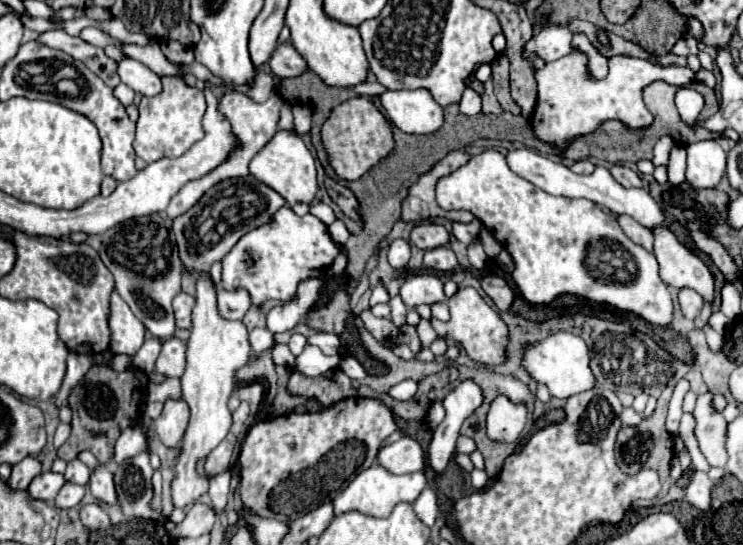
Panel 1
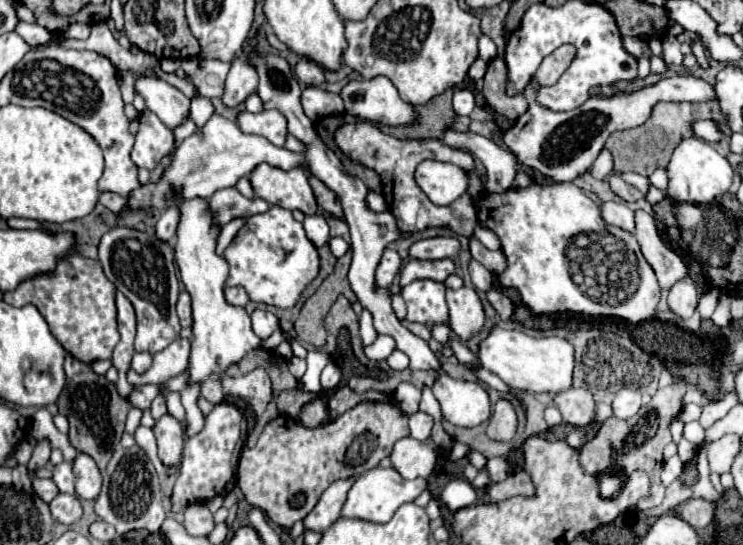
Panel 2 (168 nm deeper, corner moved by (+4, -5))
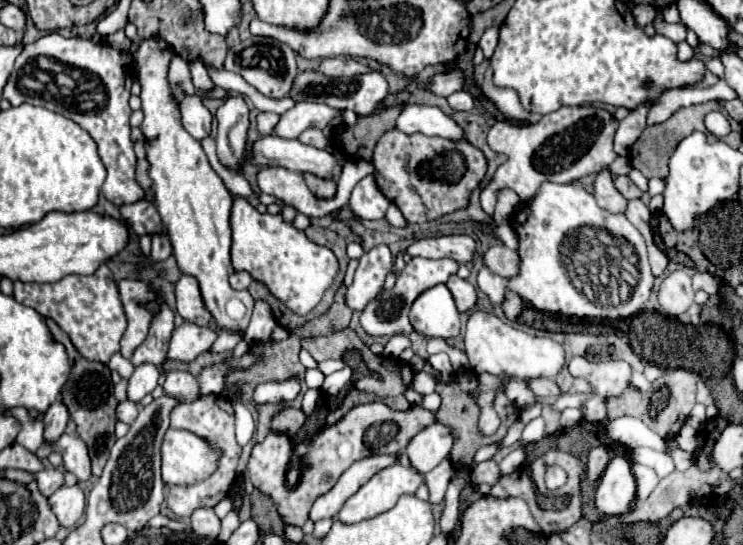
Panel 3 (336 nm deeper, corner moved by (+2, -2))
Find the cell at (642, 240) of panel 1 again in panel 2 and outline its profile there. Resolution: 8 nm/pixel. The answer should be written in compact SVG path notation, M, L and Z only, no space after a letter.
M605 201L601 205L601 213L609 225L615 225L615 227L621 227L621 229L633 233L633 211L627 205L615 203L615 201Z

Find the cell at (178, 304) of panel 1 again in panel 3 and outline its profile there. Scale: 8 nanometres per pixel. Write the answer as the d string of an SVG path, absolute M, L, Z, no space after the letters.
M181 276L181 280L175 284L175 298L177 312L183 316L183 320L197 326L207 326L211 322L211 314L203 306L201 292L193 276Z

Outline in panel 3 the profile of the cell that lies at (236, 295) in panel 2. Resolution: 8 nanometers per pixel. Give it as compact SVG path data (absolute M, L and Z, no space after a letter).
M233 272L229 276L229 282L231 282L231 288L235 290L247 290L251 284L251 276L247 272Z

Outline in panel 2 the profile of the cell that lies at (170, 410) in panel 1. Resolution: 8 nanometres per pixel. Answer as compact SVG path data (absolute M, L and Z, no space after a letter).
M169 413L163 415L155 427L153 427L157 447L159 447L159 459L165 467L177 467L183 457L183 433L181 423L173 419Z

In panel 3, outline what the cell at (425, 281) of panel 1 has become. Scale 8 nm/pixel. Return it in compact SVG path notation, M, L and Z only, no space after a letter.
M445 284L421 292L411 306L409 320L413 328L427 338L451 338L459 334L459 312Z

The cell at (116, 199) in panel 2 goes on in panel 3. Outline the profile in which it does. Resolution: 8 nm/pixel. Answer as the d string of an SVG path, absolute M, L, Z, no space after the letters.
M139 200L135 204L119 206L121 220L139 236L161 232L161 216L153 202Z

